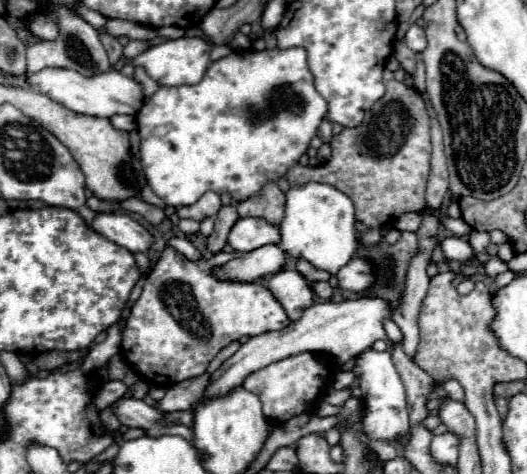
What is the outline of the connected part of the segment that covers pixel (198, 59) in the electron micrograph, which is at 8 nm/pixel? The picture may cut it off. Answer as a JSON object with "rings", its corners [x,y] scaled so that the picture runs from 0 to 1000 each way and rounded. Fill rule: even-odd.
{"rings":[[[340,80],[340,84],[321,84],[298,97],[287,97],[260,122],[252,122],[256,139],[271,139],[275,152],[302,177],[302,181],[343,181],[343,177],[374,177],[393,139],[400,135],[397,127],[400,97],[381,84],[381,80]]]}

